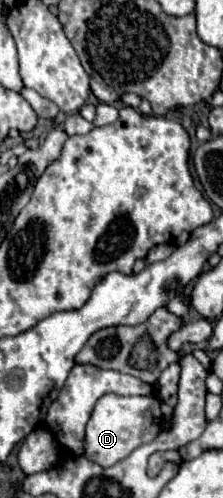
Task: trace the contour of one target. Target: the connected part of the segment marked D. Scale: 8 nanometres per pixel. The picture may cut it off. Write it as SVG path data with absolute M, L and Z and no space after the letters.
M104 394L90 416L84 432L84 456L100 466L112 466L138 446L152 442L162 432L160 400L156 396L116 396Z

